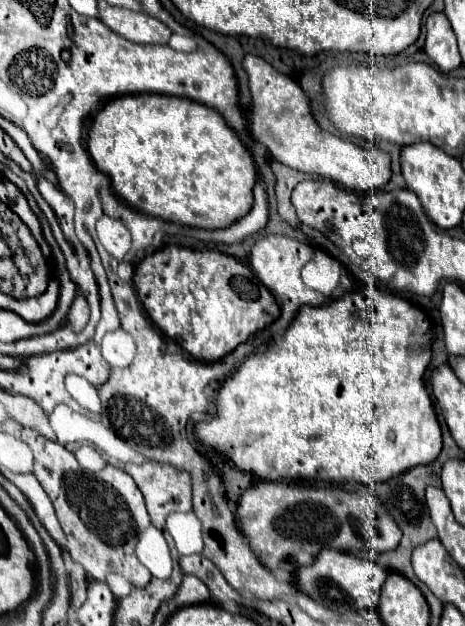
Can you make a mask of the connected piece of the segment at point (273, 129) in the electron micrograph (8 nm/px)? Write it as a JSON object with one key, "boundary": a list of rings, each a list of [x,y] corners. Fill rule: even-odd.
{"boundary":[[[253,54],[243,58],[243,68],[249,76],[249,92],[253,102],[249,130],[255,140],[267,146],[273,160],[317,178],[329,178],[351,192],[373,192],[389,182],[391,158],[377,146],[357,146],[343,140],[339,134],[321,130],[311,114],[305,92],[293,78],[277,72],[271,64]]]}

